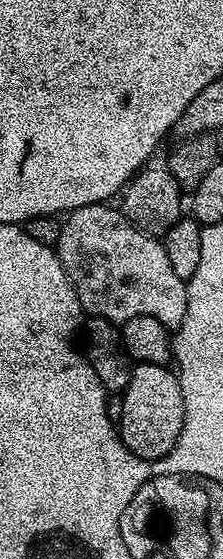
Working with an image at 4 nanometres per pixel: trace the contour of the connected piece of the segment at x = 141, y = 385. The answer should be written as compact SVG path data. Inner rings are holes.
M140 362L132 369L129 384L121 393L123 403L117 433L128 452L146 462L157 462L171 453L185 421L185 391L178 373L167 366Z

